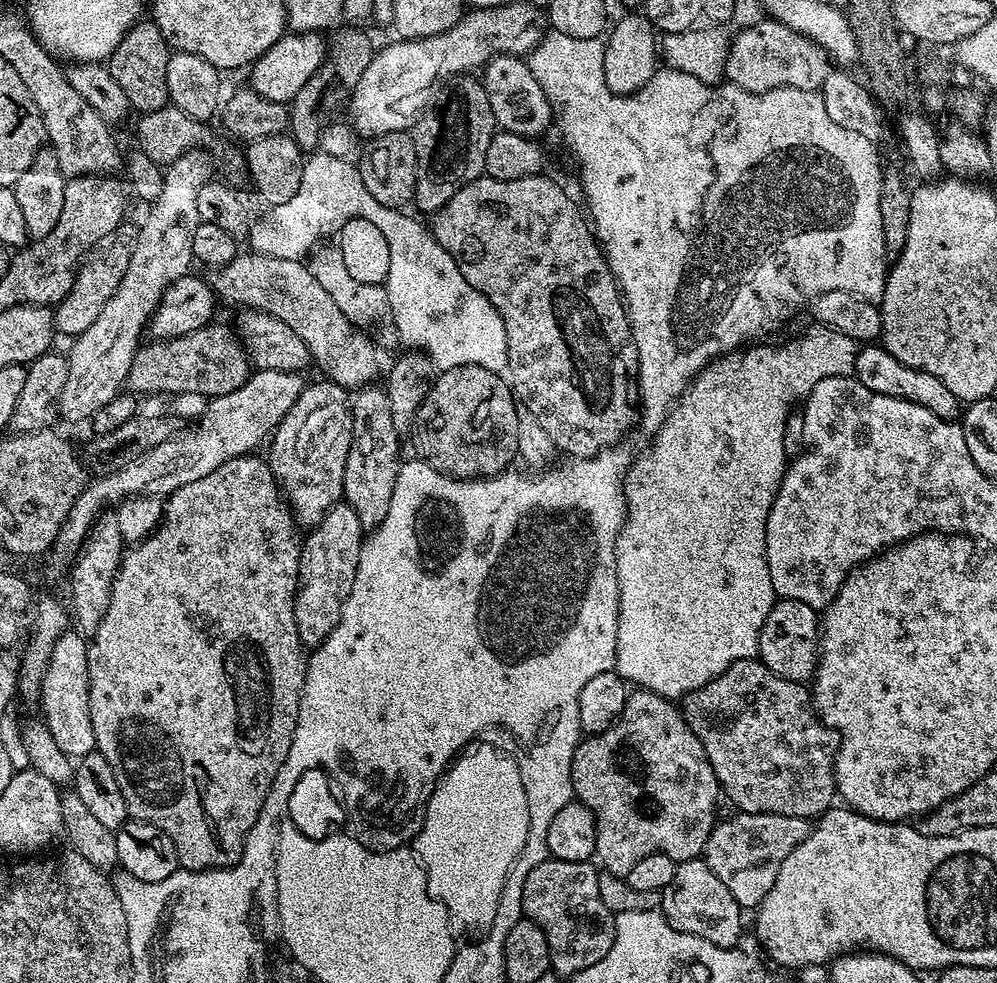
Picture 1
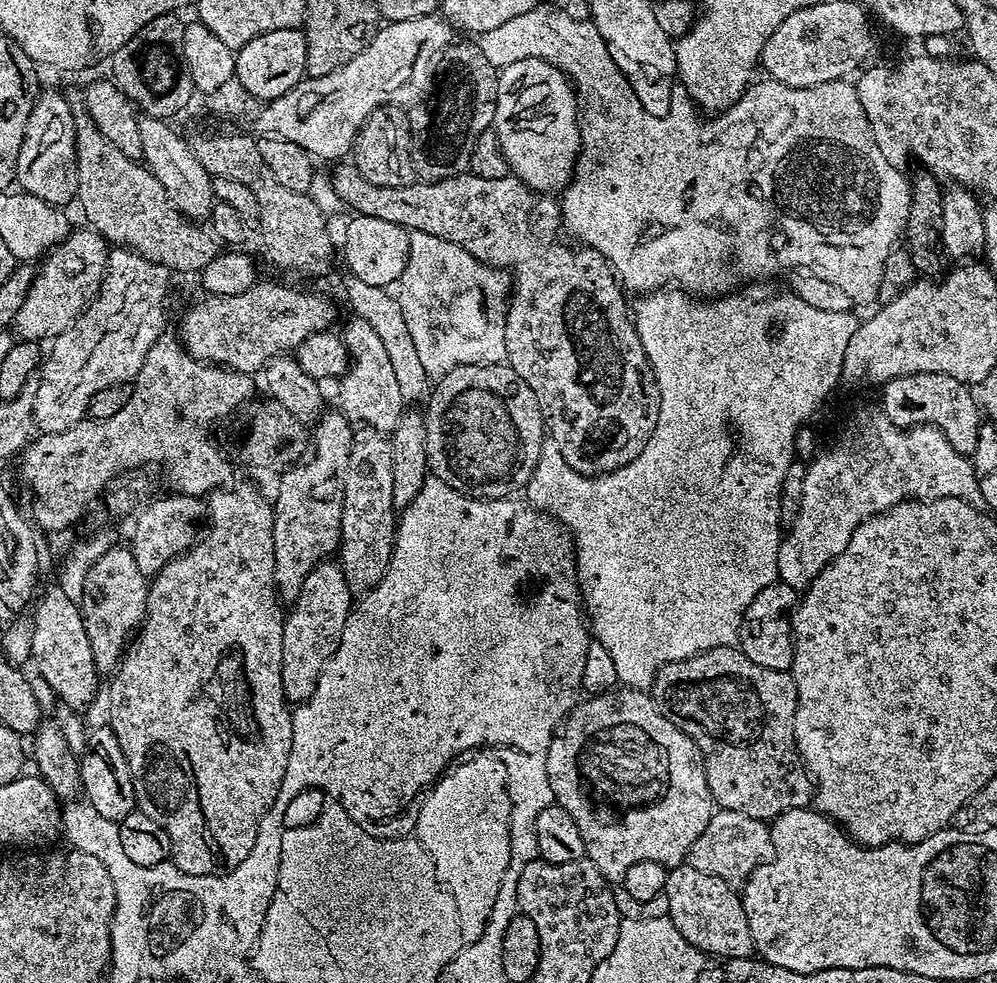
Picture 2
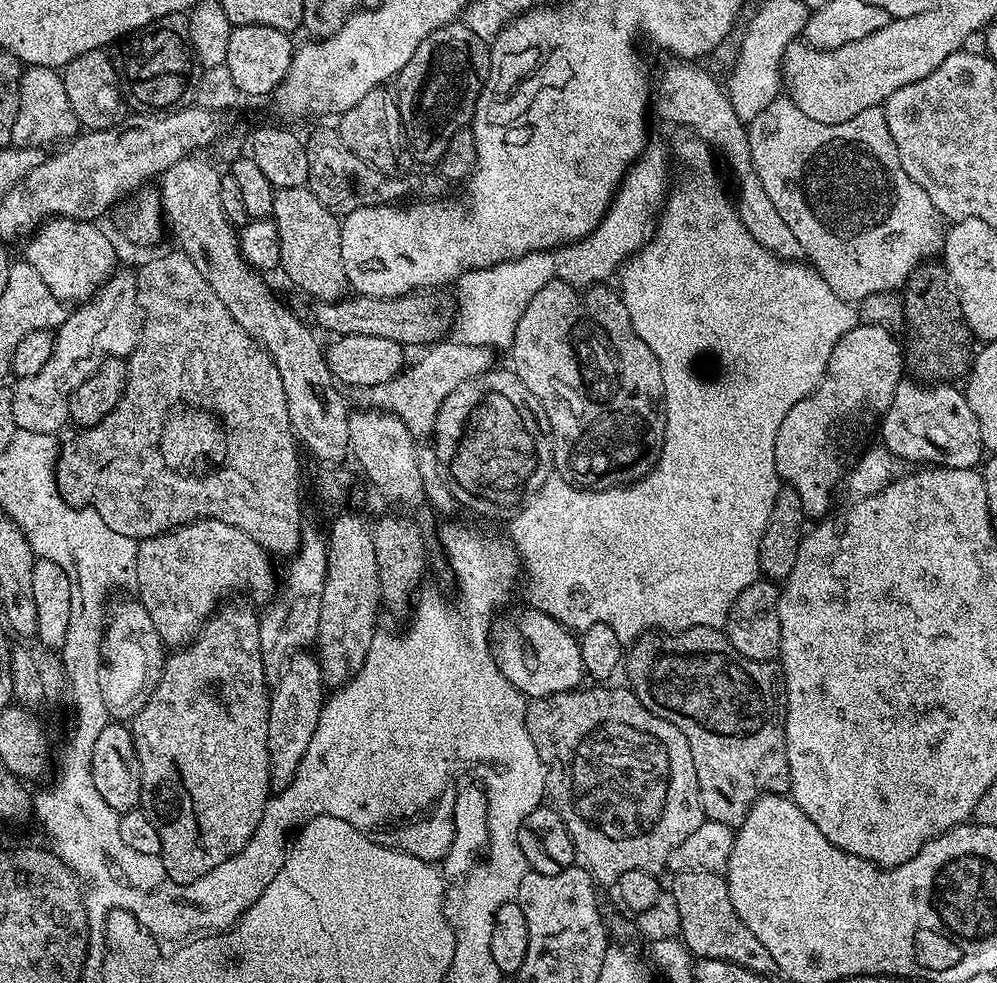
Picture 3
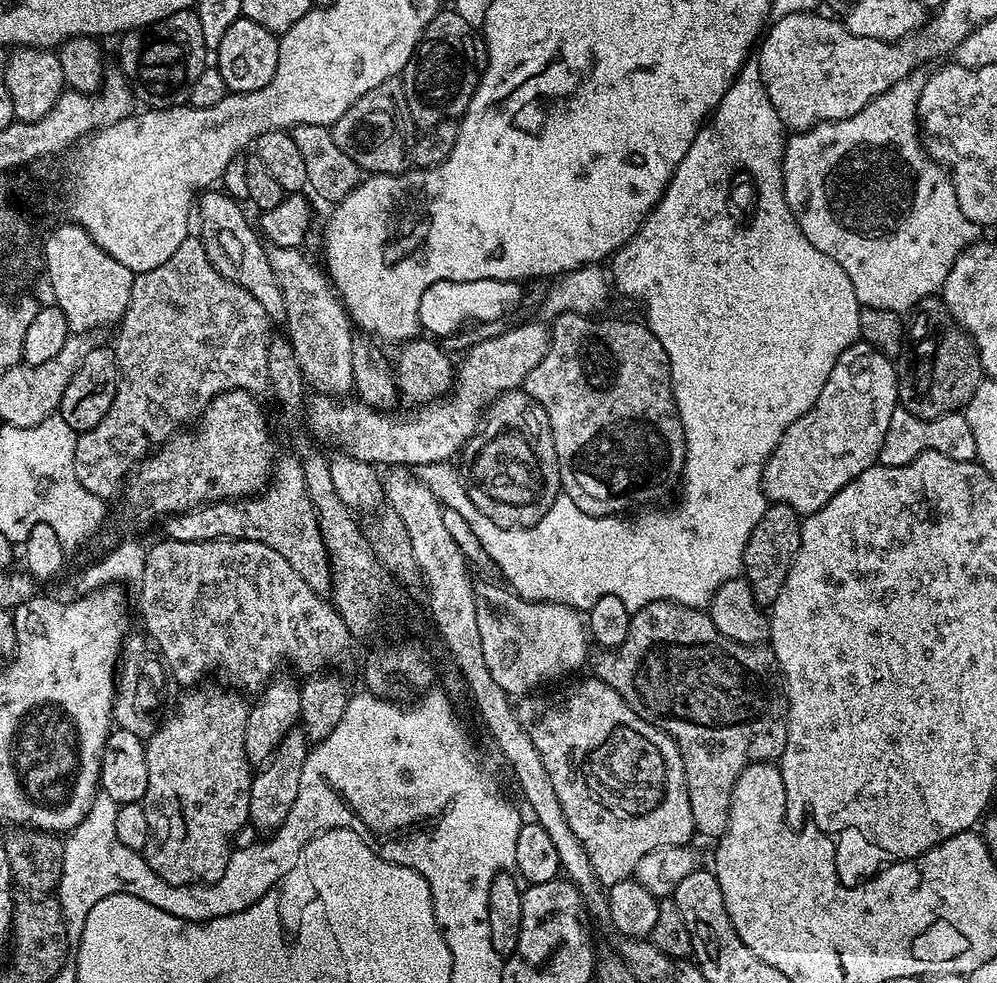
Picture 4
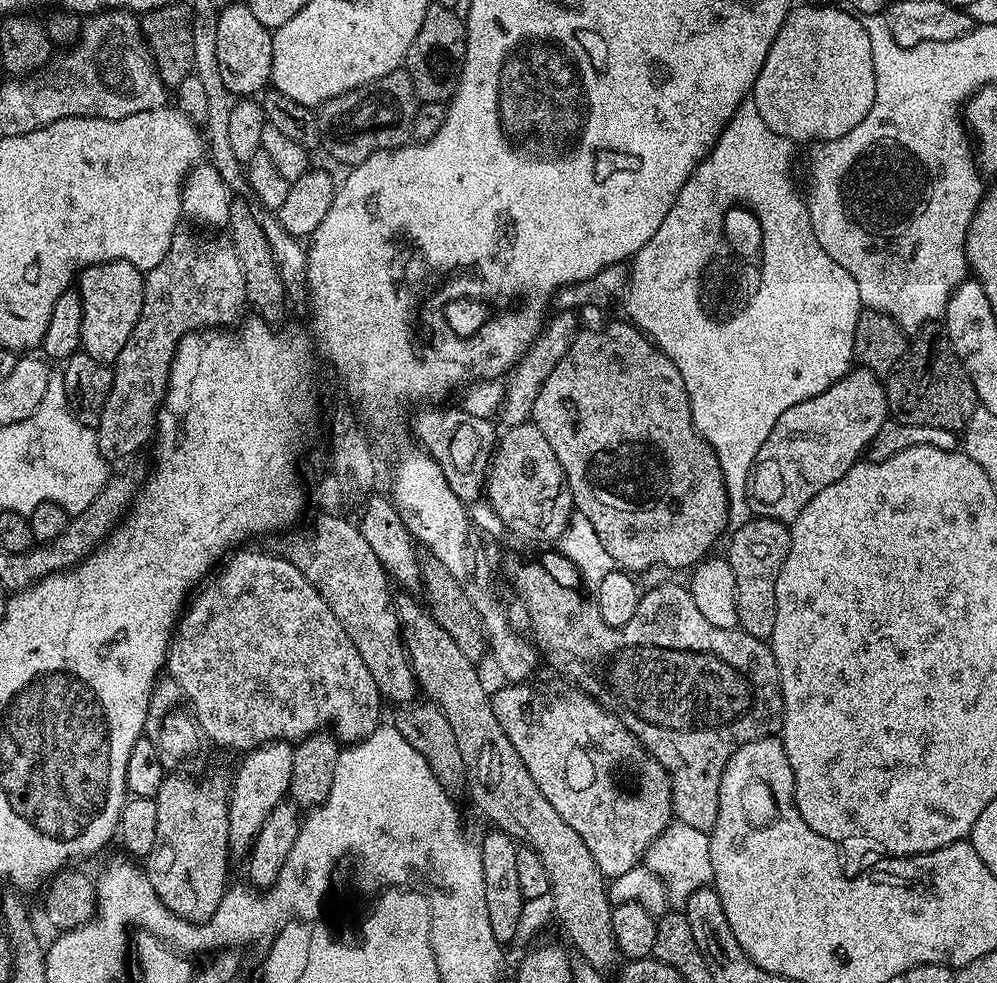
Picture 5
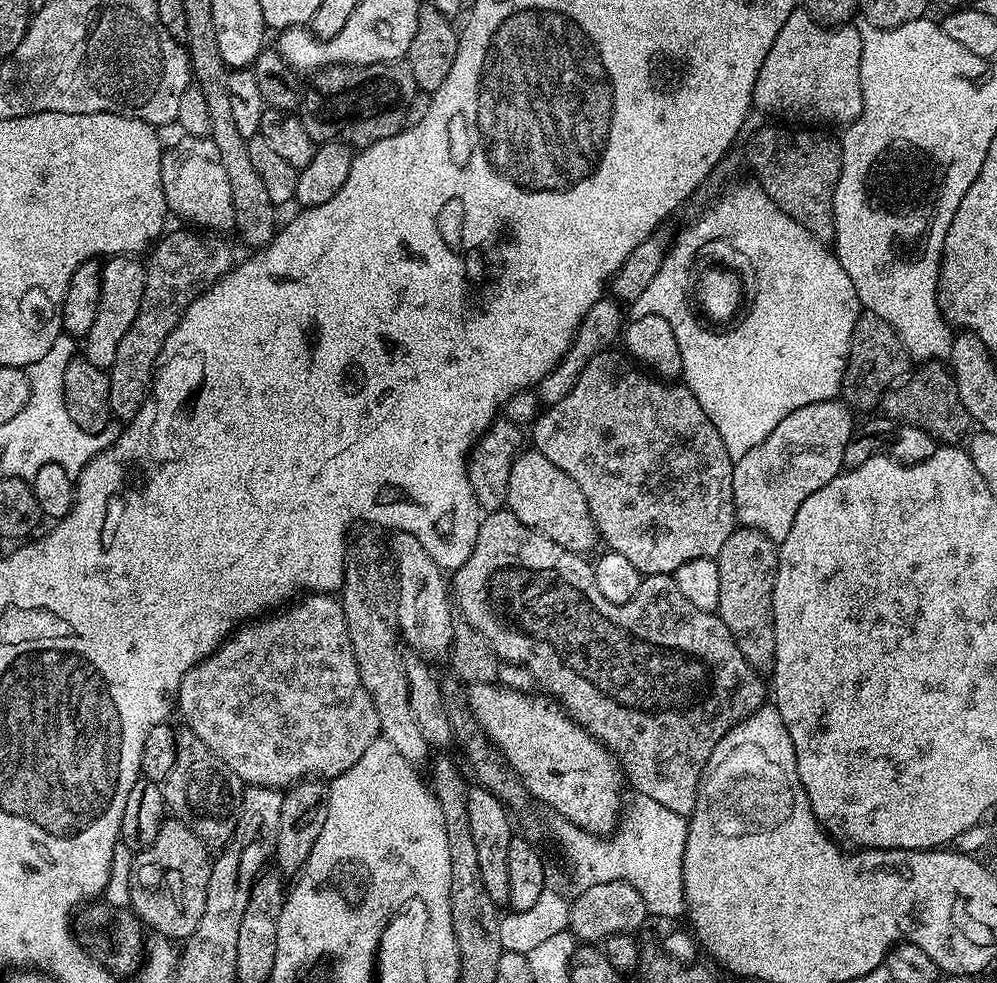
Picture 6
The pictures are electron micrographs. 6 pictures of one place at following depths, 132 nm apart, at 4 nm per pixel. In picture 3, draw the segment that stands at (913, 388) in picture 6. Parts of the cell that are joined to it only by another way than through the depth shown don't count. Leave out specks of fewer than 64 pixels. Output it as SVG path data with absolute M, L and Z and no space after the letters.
M929 258L917 266L909 274L902 295L906 328L912 331L908 344L906 340L907 371L920 382L956 382L959 376L967 377L974 355L974 337L964 323L956 289L943 263Z

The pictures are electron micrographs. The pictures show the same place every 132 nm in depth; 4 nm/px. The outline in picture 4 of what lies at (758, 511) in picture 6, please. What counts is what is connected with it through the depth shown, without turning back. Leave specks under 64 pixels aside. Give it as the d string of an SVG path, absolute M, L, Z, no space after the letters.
M857 342L840 355L818 402L782 434L762 474L764 494L774 504L785 504L801 517L813 516L842 486L880 459L882 438L890 414L898 407L896 365L874 346Z

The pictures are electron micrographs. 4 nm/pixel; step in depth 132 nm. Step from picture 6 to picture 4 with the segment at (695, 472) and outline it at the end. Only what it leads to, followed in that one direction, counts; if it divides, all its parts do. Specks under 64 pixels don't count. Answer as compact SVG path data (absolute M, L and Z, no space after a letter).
M564 312L561 316L555 317L551 321L550 331L548 334L548 349L542 358L542 362L538 362L538 366L534 366L534 370L530 370L530 374L525 378L522 385L523 391L527 392L529 396L533 396L539 404L544 407L546 414L550 418L550 426L552 427L552 437L554 438L554 450L558 454L558 462L560 463L560 487L563 495L569 496L571 500L578 506L580 510L591 516L615 516L623 513L624 500L620 496L641 496L644 500L652 500L648 502L656 502L659 496L664 496L672 488L672 479L679 477L682 472L682 465L684 463L684 427L680 421L680 415L676 409L676 399L674 398L674 390L672 389L672 379L670 378L670 362L666 358L666 350L662 346L662 342L658 342L658 338L654 338L654 334L648 329L647 323L639 322L635 324L632 320L600 320L604 318L597 318L595 315L583 316L577 312Z

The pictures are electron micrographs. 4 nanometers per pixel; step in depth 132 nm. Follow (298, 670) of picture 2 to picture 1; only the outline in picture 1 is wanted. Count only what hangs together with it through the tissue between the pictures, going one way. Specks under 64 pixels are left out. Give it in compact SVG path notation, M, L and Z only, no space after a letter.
M346 502L335 504L303 537L300 546L300 585L296 591L294 602L294 618L298 626L298 638L304 643L305 649L315 650L319 648L323 640L338 626L338 618L342 618L342 606L350 594L350 586L354 586L354 574L360 565L360 548L364 545L366 530L358 522L358 514Z

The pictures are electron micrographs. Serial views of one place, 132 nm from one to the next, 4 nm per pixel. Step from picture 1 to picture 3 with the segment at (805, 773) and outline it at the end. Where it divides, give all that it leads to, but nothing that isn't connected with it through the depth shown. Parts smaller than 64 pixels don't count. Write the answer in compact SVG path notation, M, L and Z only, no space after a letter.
M688 628L685 632L673 632L671 634L645 634L631 645L630 651L626 656L626 672L628 668L628 680L630 690L638 698L638 702L642 702L642 706L646 706L646 710L650 710L658 718L666 718L666 722L670 722L674 726L678 726L678 730L682 730L682 734L686 734L686 742L690 746L690 758L694 758L694 774L698 778L698 786L700 787L700 801L704 807L705 817L714 822L722 822L728 828L733 830L739 828L741 822L746 818L746 814L750 814L750 810L754 806L754 802L760 796L769 794L784 794L791 789L792 779L790 778L790 762L786 758L786 714L788 713L788 695L784 693L784 677L781 669L775 663L767 660L751 660L742 654L738 654L738 650L734 650L734 646L729 642L727 635L720 628Z

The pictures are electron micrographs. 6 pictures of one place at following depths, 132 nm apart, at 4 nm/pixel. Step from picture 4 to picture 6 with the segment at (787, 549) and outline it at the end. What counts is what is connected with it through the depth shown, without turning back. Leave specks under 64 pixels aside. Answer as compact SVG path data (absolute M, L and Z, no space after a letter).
M738 526L714 558L719 579L716 612L726 622L730 634L734 634L734 642L738 642L746 662L758 670L771 669L776 660L772 595L779 557L777 541L753 528Z

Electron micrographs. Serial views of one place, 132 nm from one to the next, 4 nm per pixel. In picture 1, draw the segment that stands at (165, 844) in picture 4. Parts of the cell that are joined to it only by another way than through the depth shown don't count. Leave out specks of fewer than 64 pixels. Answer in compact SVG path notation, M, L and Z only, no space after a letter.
M249 454L239 456L214 470L214 474L206 474L206 478L198 478L198 482L190 482L190 486L182 486L174 490L171 496L167 497L164 506L164 519L160 525L153 530L152 535L141 540L140 543L131 545L120 557L120 568L116 572L116 577L112 583L112 594L110 596L110 606L102 618L102 622L95 634L90 637L88 644L88 677L90 678L90 722L94 726L94 738L96 739L96 751L101 752L110 762L110 767L114 769L114 778L118 778L118 790L122 790L122 798L126 798L129 817L133 820L150 822L158 826L174 842L174 850L178 854L180 868L190 872L209 872L212 868L231 868L237 864L244 853L244 840L248 837L248 832L254 826L262 806L266 802L266 794L270 790L273 778L278 774L282 762L286 762L286 754L290 754L290 746L294 738L296 729L296 719L298 718L298 706L300 705L300 695L304 689L304 676L308 673L308 661L306 659L306 649L304 643L298 638L298 626L294 618L294 602L296 601L296 591L300 585L300 546L301 537L296 537L298 525L292 518L292 509L288 507L284 493L280 491L280 485L276 483L274 474L270 470L267 459L259 455Z

